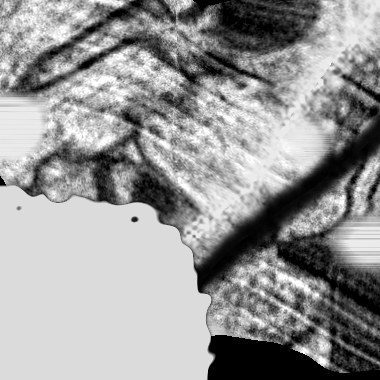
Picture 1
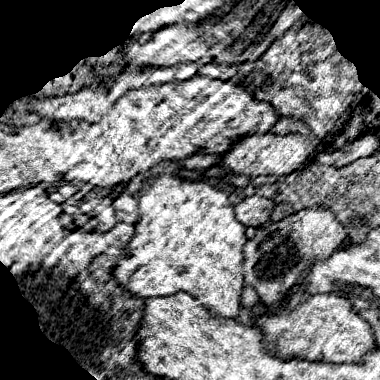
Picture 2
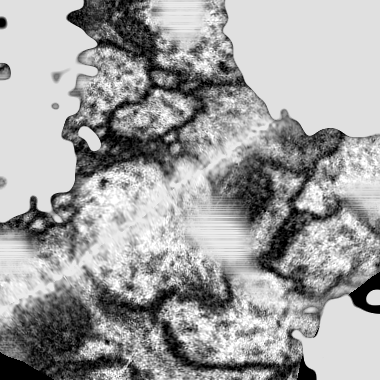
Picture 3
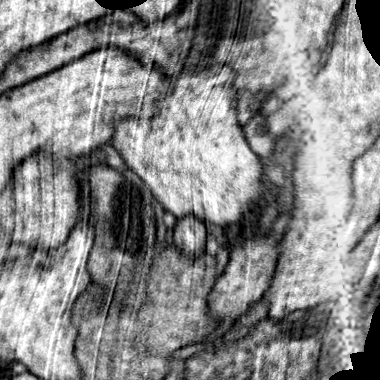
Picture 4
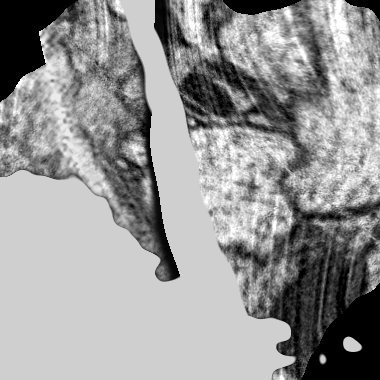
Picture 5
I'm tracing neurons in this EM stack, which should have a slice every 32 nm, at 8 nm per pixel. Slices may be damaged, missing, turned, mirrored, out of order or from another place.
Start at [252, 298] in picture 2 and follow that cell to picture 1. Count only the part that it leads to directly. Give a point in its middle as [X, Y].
[133, 154]

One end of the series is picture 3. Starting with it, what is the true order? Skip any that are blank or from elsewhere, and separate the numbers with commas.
3, 1, 4, 5, 2

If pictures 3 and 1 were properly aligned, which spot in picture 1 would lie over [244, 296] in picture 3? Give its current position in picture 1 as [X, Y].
[109, 119]

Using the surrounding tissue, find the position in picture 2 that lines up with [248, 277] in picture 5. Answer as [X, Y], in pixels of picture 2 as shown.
[98, 255]

